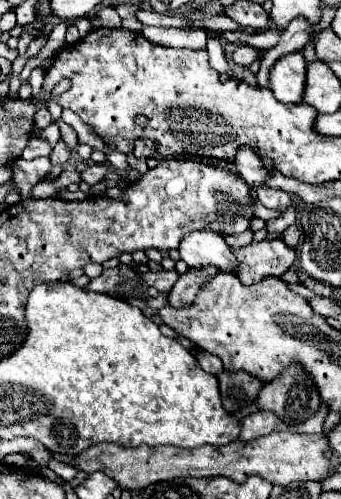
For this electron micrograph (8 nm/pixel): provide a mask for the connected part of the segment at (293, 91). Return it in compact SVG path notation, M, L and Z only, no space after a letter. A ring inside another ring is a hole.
M302 54L282 56L270 72L270 82L276 100L284 104L302 104L306 84L306 62Z

